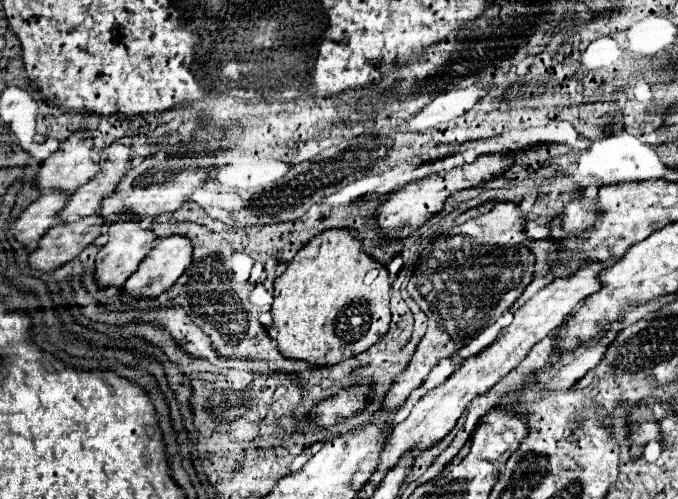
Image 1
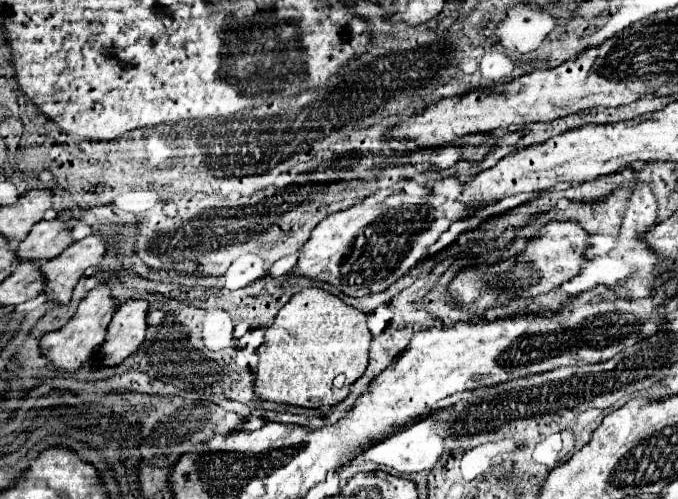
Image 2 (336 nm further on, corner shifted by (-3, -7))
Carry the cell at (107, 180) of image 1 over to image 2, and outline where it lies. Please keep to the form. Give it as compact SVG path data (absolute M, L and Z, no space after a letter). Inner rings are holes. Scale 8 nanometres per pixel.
M62 211L50 221L40 221L32 227L28 237L20 241L16 255L24 261L52 259L60 255L74 239L72 231L66 227L72 221L72 211Z

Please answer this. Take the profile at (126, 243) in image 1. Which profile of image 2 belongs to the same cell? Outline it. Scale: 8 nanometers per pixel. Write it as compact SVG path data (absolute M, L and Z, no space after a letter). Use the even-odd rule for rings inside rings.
M100 281L94 289L88 291L88 295L80 301L76 315L58 331L54 333L46 333L40 339L40 347L44 351L44 355L60 369L66 371L76 371L102 343L106 337L106 327L112 319L116 311L116 299L112 297L112 287L104 281Z

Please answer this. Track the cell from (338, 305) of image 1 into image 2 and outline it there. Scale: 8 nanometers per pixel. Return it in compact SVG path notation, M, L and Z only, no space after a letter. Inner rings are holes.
M310 287L290 297L290 301L278 311L274 323L266 329L264 341L258 347L260 363L256 367L256 395L264 401L276 401L276 403L290 403L300 407L322 407L322 405L336 405L346 399L348 387L366 371L368 365L368 347L372 343L372 333L366 325L366 315L346 305L336 295ZM338 375L344 375L344 383L338 387L334 385L334 379Z

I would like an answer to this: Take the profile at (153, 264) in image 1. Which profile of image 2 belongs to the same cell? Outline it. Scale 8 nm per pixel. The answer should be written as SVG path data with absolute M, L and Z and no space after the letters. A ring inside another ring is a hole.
M128 299L118 307L100 349L104 365L122 363L142 345L148 329L148 309L150 303L146 299Z

